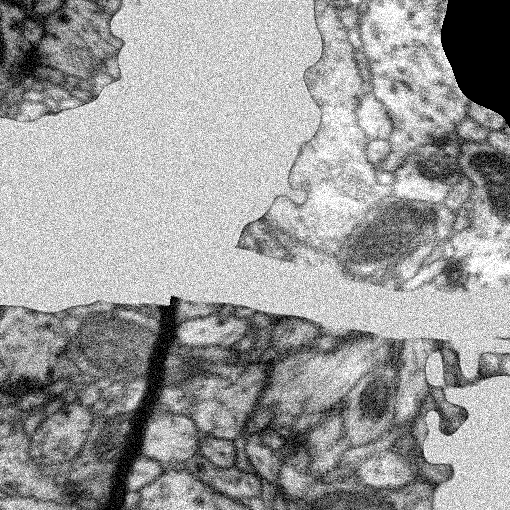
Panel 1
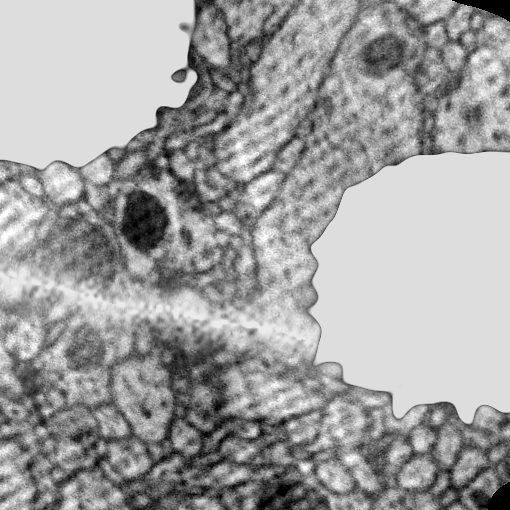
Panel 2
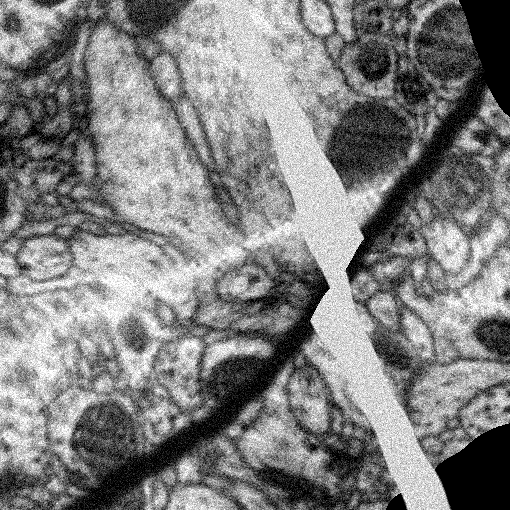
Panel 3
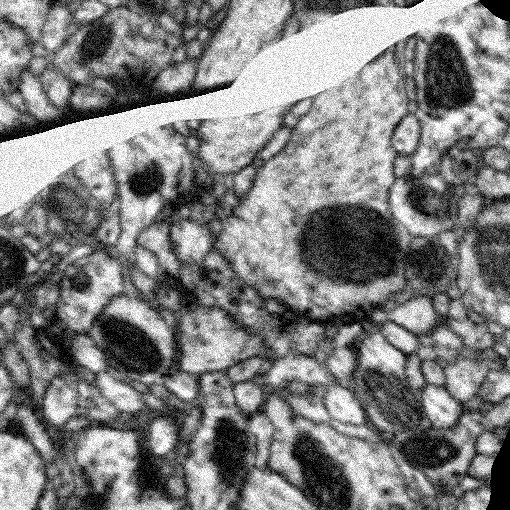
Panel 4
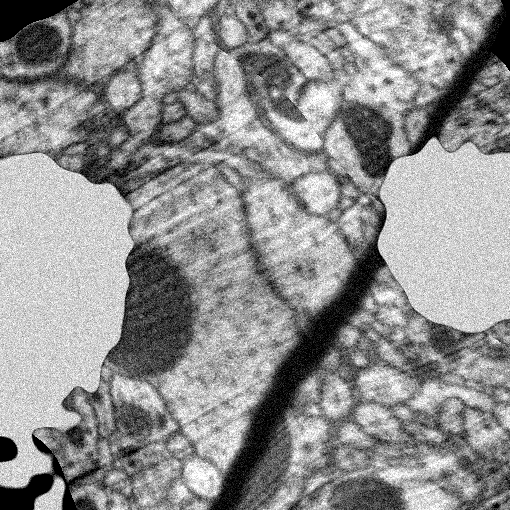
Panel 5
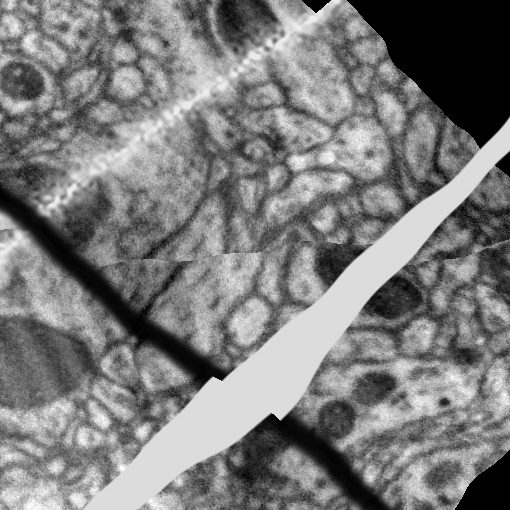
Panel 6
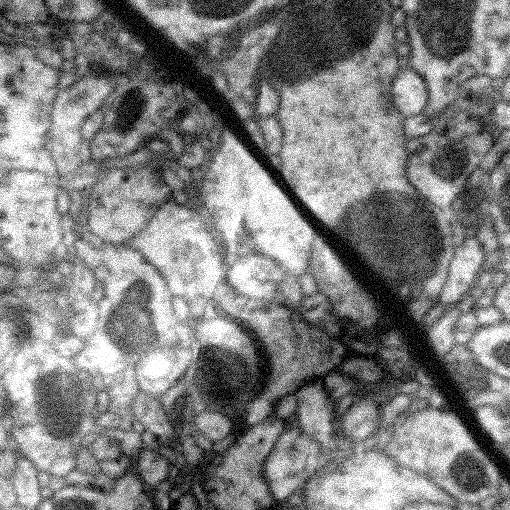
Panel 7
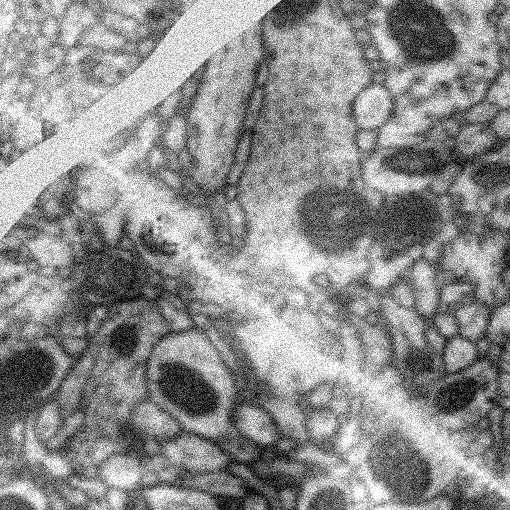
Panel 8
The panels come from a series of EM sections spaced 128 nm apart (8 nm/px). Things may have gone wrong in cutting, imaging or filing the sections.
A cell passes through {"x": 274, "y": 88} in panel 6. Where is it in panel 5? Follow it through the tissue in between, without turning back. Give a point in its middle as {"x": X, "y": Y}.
{"x": 121, "y": 92}

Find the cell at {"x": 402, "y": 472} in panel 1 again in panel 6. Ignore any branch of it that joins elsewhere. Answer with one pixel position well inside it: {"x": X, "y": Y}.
{"x": 125, "y": 81}

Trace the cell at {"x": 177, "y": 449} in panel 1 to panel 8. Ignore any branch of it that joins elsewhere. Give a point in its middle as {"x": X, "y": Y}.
{"x": 185, "y": 371}

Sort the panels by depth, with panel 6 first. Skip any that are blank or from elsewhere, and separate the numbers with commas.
6, 5, 7, 3, 4, 8, 2, 1

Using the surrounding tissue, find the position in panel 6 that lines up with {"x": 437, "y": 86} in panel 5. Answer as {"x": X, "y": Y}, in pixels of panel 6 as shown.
{"x": 457, "y": 418}

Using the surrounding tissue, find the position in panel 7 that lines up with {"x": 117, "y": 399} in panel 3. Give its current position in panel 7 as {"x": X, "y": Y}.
{"x": 89, "y": 369}

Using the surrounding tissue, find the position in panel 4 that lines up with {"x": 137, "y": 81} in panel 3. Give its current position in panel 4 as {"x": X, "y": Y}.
{"x": 259, "y": 35}

